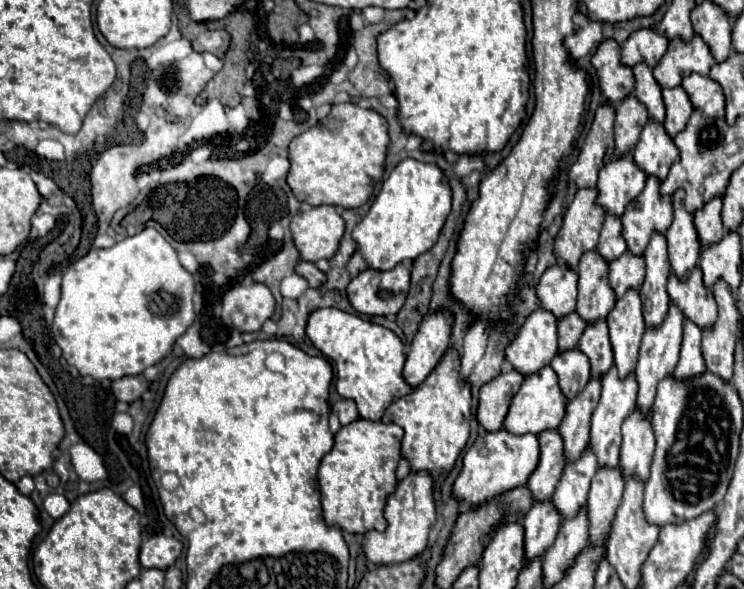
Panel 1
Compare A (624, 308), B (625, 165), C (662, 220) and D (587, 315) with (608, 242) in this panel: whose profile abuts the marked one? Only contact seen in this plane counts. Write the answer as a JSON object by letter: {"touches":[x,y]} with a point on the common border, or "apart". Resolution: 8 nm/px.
{"A":"apart","B":{"touches":[613,215]},"C":{"touches":[622,235]},"D":{"touches":[601,256]}}

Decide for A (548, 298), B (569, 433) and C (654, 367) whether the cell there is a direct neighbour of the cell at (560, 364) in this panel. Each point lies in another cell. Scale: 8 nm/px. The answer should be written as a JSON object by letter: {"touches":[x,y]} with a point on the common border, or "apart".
{"A":"apart","B":{"touches":[579,392]},"C":"apart"}

